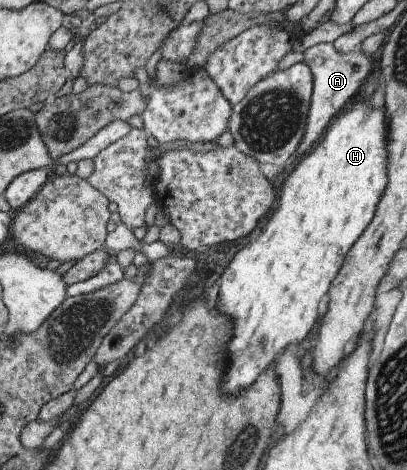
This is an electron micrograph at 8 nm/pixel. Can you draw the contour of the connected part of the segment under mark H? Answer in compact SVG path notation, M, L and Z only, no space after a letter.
M354 100L351 102L330 122L328 129L326 129L324 135L316 142L316 145L307 154L299 158L298 161L295 161L292 173L284 179L282 187L278 190L276 205L273 208L273 213L270 213L266 225L264 225L262 233L258 233L258 237L254 238L254 241L246 243L234 255L228 267L226 267L226 271L222 273L222 277L220 277L220 309L226 311L226 313L230 313L230 315L234 315L234 321L236 321L236 333L234 333L234 337L230 341L230 349L228 349L230 367L228 367L226 377L224 377L226 391L238 391L238 389L244 389L244 387L252 385L254 379L258 377L258 373L262 373L262 369L266 369L266 365L270 365L280 351L284 351L290 343L302 341L308 335L308 331L314 327L316 317L320 313L320 299L328 293L330 283L336 277L340 265L344 263L346 253L350 251L350 247L354 245L354 241L362 235L362 231L366 229L366 225L372 221L376 203L378 203L378 199L380 199L380 195L382 195L382 191L386 187L386 181L388 181L388 141L386 139L388 139L388 127L386 127L385 106L374 102L368 103L368 101Z

